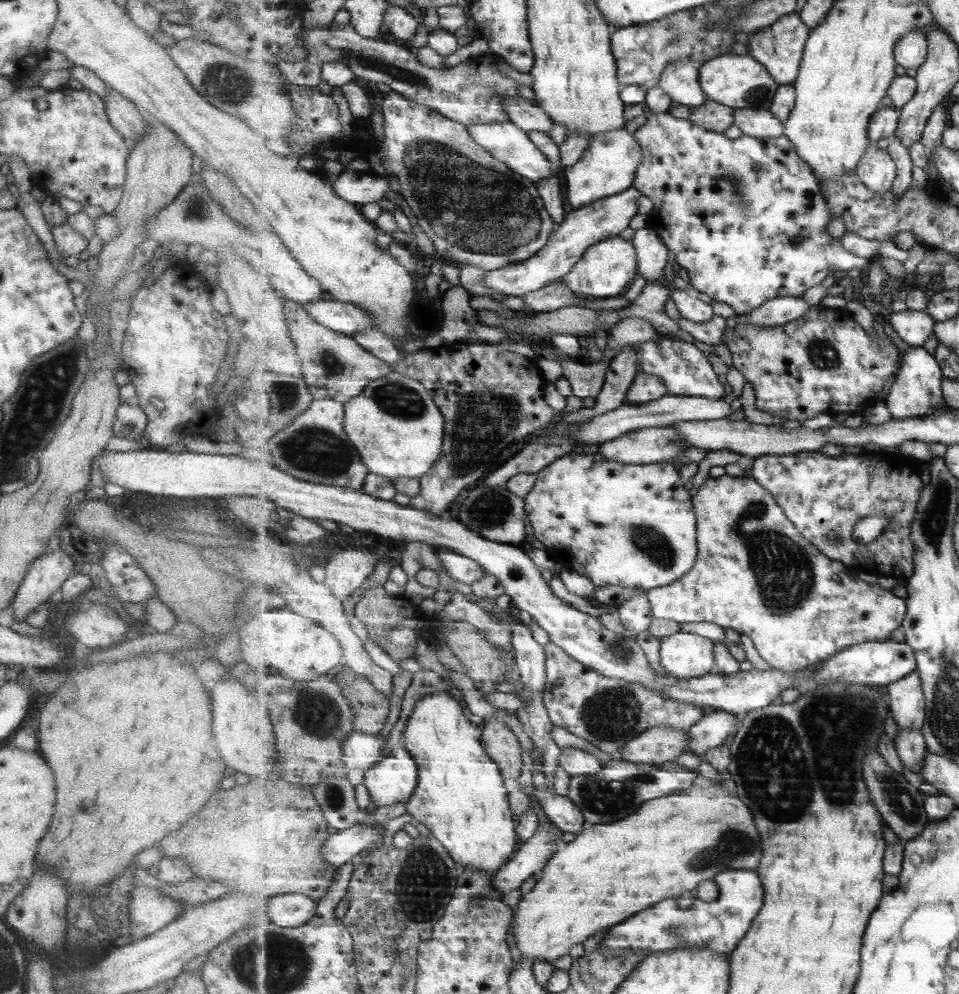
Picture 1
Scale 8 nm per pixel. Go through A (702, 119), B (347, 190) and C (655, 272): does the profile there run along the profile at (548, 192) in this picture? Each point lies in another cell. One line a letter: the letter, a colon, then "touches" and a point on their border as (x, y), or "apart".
A: apart
B: apart
C: apart

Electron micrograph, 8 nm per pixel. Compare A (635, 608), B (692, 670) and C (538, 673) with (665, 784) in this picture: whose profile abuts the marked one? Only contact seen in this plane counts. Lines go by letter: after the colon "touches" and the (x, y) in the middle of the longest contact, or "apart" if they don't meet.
A: apart
B: apart
C: apart

